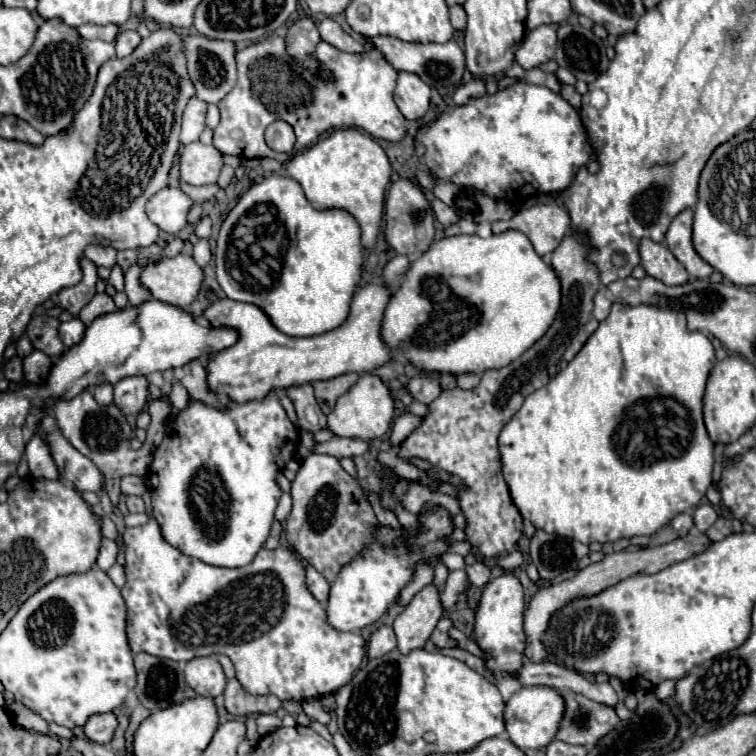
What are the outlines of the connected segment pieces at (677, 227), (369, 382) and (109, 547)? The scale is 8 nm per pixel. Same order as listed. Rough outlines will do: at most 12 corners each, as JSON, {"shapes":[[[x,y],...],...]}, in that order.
{"shapes":[[[692,208],[682,210],[666,232],[670,252],[692,278],[714,268],[694,250]],[[362,374],[328,416],[336,436],[374,440],[394,418],[380,376]],[[102,538],[100,570],[108,570],[116,562],[118,544]]]}

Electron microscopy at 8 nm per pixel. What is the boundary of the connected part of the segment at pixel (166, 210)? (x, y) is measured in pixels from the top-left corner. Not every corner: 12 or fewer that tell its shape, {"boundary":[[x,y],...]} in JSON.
{"boundary":[[164,188],[148,200],[146,214],[160,230],[178,234],[192,198]]}

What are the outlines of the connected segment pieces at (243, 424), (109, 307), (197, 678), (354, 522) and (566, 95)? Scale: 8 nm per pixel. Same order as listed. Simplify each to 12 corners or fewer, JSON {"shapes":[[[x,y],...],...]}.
{"shapes":[[[276,390],[190,398],[148,472],[166,542],[252,562],[296,456]],[[104,292],[96,294],[78,314],[90,326],[98,316],[116,310],[114,300]],[[214,656],[192,658],[186,684],[200,696],[218,698],[226,676]],[[310,454],[286,538],[328,582],[378,524],[362,486]],[[562,86],[560,94],[576,110],[580,110],[582,96],[574,86]]]}

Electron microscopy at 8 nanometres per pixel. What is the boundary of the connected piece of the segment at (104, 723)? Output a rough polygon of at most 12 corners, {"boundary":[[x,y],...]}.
{"boundary":[[112,712],[94,714],[84,734],[98,744],[108,744],[118,720]]}

